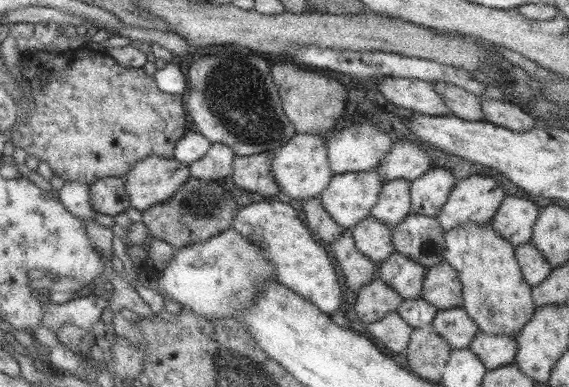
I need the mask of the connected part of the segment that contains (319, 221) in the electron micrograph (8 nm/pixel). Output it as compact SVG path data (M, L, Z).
M318 197L308 198L302 202L302 205L306 213L306 222L310 225L308 229L314 232L314 236L326 243L334 242L342 236L345 229L328 215Z

